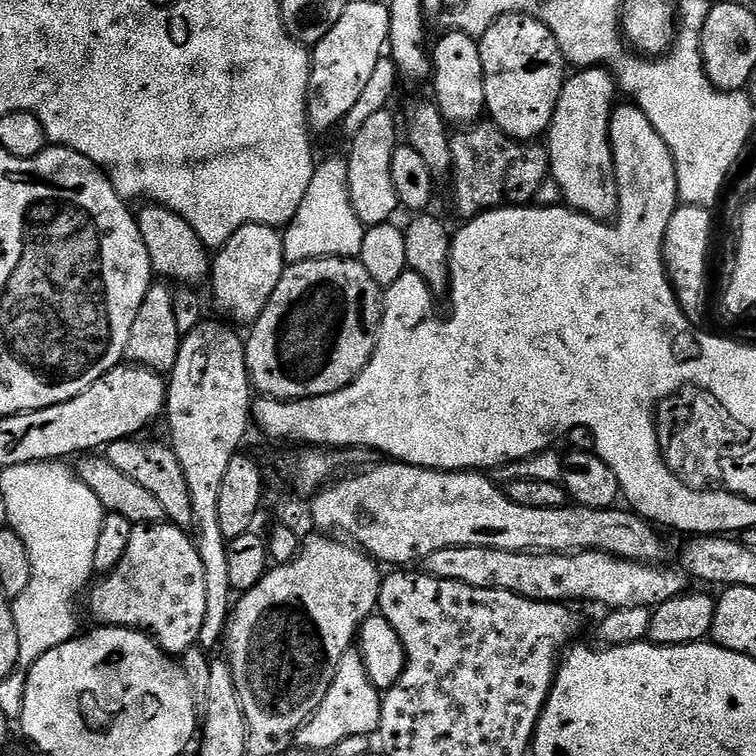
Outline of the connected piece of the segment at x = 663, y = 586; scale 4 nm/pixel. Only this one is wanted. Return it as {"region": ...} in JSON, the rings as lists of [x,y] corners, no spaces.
{"region":[[[482,546],[434,550],[434,554],[422,561],[422,572],[426,576],[462,582],[475,588],[510,590],[531,600],[593,600],[596,604],[605,604],[608,610],[630,606],[653,609],[662,602],[670,602],[670,598],[684,595],[685,573],[675,567],[664,567],[623,560],[605,552],[507,552]]]}

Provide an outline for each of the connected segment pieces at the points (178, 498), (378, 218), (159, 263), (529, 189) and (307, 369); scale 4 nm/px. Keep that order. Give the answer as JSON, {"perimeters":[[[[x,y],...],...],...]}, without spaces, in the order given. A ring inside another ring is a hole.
{"perimeters":[[[[129,438],[109,444],[106,449],[106,459],[110,466],[122,470],[134,482],[139,482],[162,506],[167,523],[175,524],[177,528],[191,529],[194,524],[194,502],[190,502],[190,490],[186,486],[186,476],[182,474],[182,464],[167,443],[155,444],[144,438]]],[[[385,110],[373,114],[371,118],[367,119],[362,128],[351,137],[352,149],[346,152],[350,202],[354,206],[354,214],[358,214],[358,218],[366,226],[389,223],[393,219],[392,215],[401,207],[398,202],[398,194],[394,190],[394,178],[390,175],[390,162],[394,162],[394,150],[398,147],[396,120],[390,113],[391,111]]],[[[145,203],[141,212],[135,213],[136,225],[142,234],[142,242],[146,242],[146,254],[150,254],[153,273],[165,281],[173,282],[180,286],[200,286],[209,279],[213,257],[210,249],[194,234],[190,222],[186,222],[169,208],[162,208],[159,204]]],[[[477,122],[451,137],[452,208],[467,222],[491,208],[528,206],[539,187],[550,179],[548,150],[540,142],[512,140],[497,124]]],[[[356,258],[288,264],[278,286],[247,333],[248,377],[260,396],[301,400],[334,394],[370,362],[380,332],[382,289]]]]}

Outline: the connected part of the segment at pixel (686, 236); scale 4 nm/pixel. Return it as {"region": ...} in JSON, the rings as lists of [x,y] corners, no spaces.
{"region":[[[685,204],[677,207],[664,239],[664,268],[672,289],[680,299],[680,308],[694,325],[703,325],[704,311],[708,308],[708,247],[712,244],[712,215],[707,208]]]}

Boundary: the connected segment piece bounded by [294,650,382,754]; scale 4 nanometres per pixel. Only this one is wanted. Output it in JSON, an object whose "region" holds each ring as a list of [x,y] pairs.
{"region":[[[350,650],[342,654],[342,662],[338,662],[334,682],[330,682],[330,690],[326,698],[322,698],[322,706],[318,706],[318,710],[309,718],[308,723],[303,724],[296,733],[295,743],[306,750],[324,754],[346,738],[371,737],[379,733],[381,699],[381,689],[370,682],[359,651]]]}

